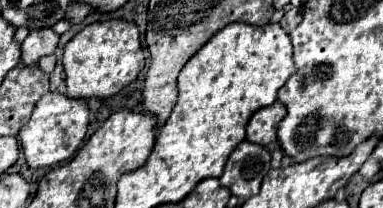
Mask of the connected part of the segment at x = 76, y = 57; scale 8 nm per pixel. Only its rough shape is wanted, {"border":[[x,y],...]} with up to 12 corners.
{"border":[[92,22],[64,46],[66,94],[110,98],[144,68],[138,26]]}

